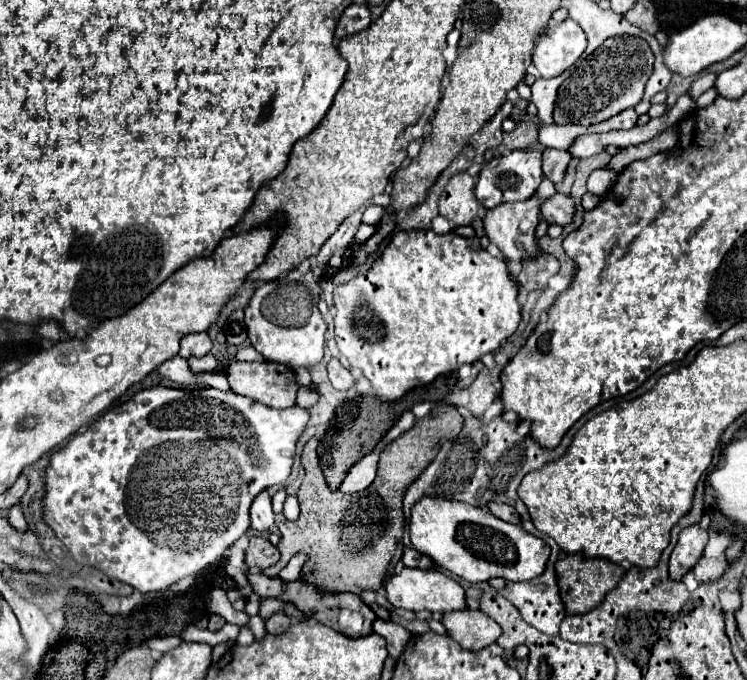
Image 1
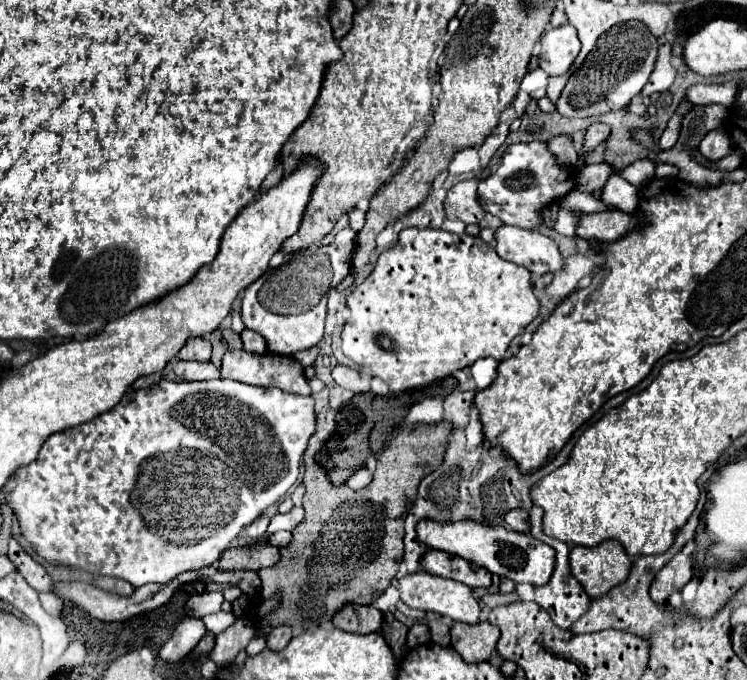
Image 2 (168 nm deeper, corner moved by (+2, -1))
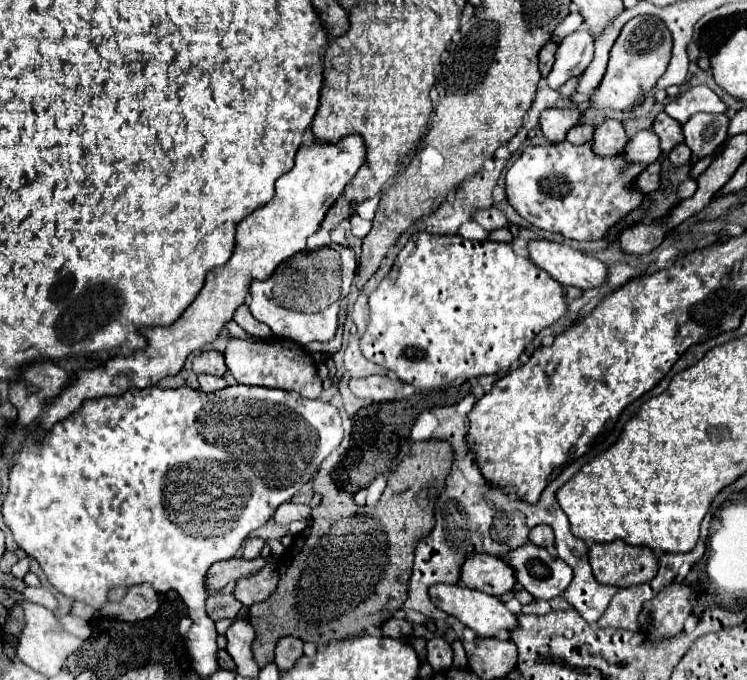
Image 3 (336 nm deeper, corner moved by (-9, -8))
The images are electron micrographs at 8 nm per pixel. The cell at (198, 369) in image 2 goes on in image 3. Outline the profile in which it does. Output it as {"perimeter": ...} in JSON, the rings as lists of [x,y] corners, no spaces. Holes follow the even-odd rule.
{"perimeter":[[[200,375],[200,377],[198,377],[198,381],[200,381],[200,389],[202,389],[204,393],[212,393],[212,391],[218,391],[218,389],[224,389],[224,387],[226,387],[224,377]]]}

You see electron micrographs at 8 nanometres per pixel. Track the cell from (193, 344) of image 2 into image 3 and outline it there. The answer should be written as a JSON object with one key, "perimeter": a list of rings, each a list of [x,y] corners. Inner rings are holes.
{"perimeter":[[[204,349],[200,351],[194,361],[192,361],[192,369],[194,373],[210,373],[210,375],[224,375],[226,373],[226,363],[224,363],[224,355],[220,351],[212,351],[212,349]]]}

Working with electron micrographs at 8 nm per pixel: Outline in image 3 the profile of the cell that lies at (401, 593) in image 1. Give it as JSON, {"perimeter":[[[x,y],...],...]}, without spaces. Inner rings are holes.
{"perimeter":[[[432,585],[430,597],[436,607],[440,607],[448,615],[454,615],[456,619],[460,619],[466,627],[476,631],[476,635],[480,635],[480,637],[496,637],[500,631],[518,629],[518,625],[520,625],[518,617],[512,611],[508,611],[508,607],[498,597],[486,595],[476,589],[468,589],[468,587],[460,587],[460,585]]]}

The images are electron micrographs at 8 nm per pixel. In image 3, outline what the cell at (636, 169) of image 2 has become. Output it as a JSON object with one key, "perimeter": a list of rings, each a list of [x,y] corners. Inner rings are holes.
{"perimeter":[[[696,113],[688,119],[686,125],[682,125],[686,145],[692,149],[694,155],[700,159],[710,155],[726,137],[728,129],[728,117],[726,115],[708,115],[708,113]]]}

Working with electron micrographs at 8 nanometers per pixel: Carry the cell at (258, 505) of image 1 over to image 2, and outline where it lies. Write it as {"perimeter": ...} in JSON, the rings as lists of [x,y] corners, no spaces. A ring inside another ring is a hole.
{"perimeter":[[[259,516],[259,518],[257,518],[257,520],[255,520],[251,526],[249,526],[249,530],[247,530],[249,538],[253,538],[253,540],[263,538],[263,534],[267,532],[269,522],[271,522],[271,518],[267,518],[267,516]]]}

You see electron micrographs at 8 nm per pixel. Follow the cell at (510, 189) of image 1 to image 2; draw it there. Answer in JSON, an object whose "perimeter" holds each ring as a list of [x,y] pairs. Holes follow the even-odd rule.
{"perimeter":[[[521,142],[511,144],[505,150],[501,166],[489,174],[485,180],[479,180],[479,202],[481,208],[493,216],[497,216],[503,224],[537,228],[541,226],[539,210],[551,202],[561,200],[565,194],[573,190],[575,170],[565,170],[555,164],[555,158],[547,150],[545,142]]]}

